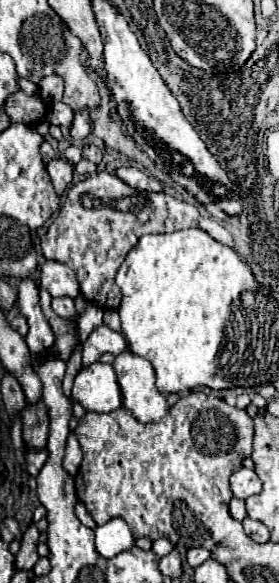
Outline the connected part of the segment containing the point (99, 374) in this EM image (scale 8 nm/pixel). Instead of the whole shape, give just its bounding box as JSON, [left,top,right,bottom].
[72,361,122,411]

